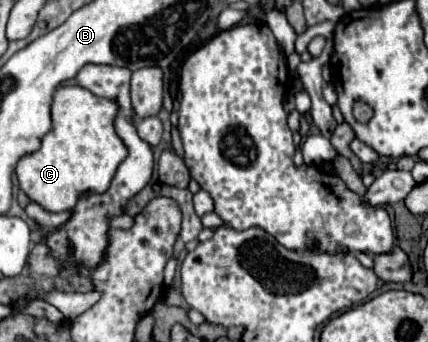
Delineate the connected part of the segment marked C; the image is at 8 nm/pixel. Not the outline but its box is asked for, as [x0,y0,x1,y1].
[16,86,128,212]

